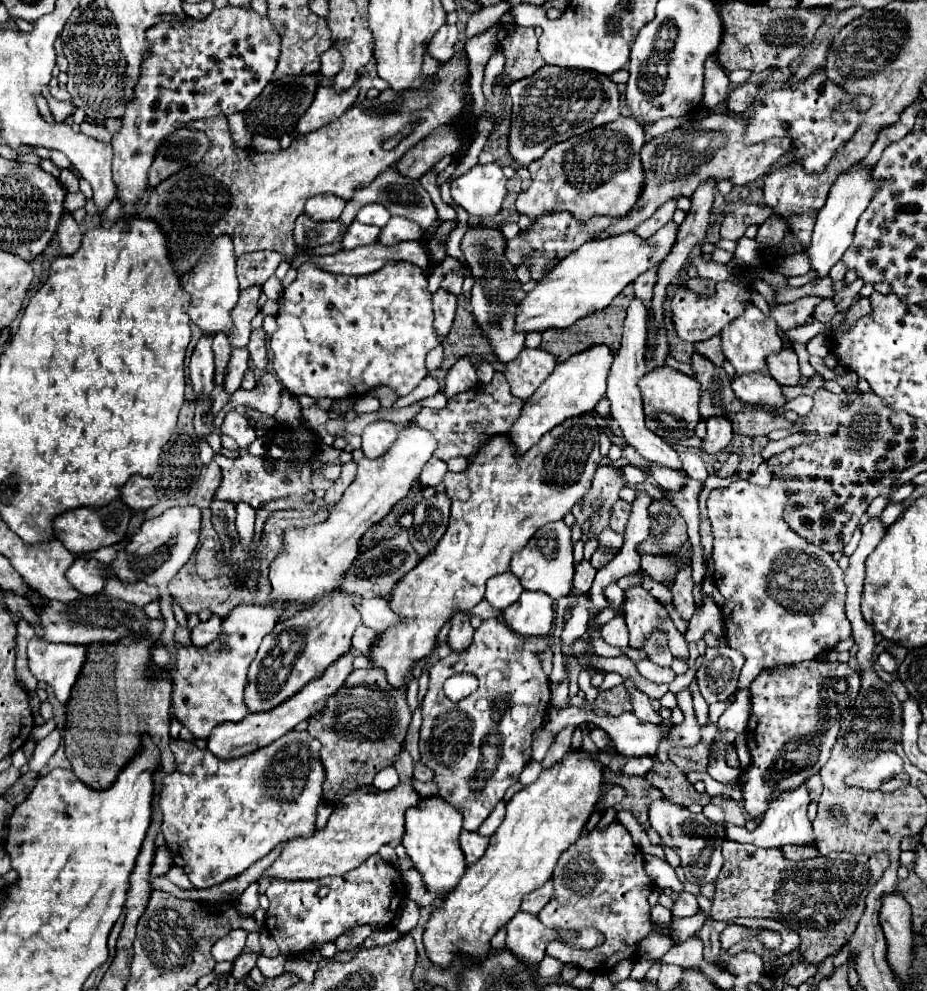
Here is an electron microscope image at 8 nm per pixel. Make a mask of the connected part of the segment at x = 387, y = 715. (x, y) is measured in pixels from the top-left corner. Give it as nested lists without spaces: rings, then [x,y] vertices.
[[[377,668],[353,670],[347,682],[327,700],[325,708],[309,718],[307,732],[321,742],[321,762],[327,770],[323,782],[323,798],[337,804],[355,788],[369,786],[373,776],[391,766],[403,750],[411,708],[403,690],[395,690],[385,680],[385,672]]]

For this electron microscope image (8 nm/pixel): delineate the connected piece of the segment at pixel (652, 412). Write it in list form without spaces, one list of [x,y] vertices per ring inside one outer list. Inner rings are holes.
[[[661,366],[661,368],[653,368],[651,372],[647,372],[641,380],[639,380],[639,390],[643,394],[643,408],[645,408],[645,420],[649,420],[651,428],[653,424],[661,422],[665,424],[671,432],[675,432],[675,418],[677,418],[677,430],[695,430],[699,418],[699,382],[695,382],[695,378],[673,370],[669,366]],[[659,416],[663,420],[659,420]]]

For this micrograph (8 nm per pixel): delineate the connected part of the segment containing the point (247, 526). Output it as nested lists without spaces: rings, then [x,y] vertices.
[[[243,502],[237,504],[237,532],[241,536],[241,544],[245,546],[245,550],[251,548],[253,524],[255,524],[255,510]]]

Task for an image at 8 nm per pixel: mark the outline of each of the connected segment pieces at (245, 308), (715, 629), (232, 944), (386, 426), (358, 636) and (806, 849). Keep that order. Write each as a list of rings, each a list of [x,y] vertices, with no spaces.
[[[251,286],[241,292],[239,302],[231,310],[231,318],[235,324],[235,332],[229,336],[233,348],[245,348],[251,334],[251,320],[257,314],[257,300],[261,296],[261,286]]]
[[[703,594],[703,606],[697,610],[697,614],[693,614],[693,618],[689,622],[689,630],[685,632],[685,640],[687,642],[697,642],[699,638],[703,638],[703,634],[707,630],[711,630],[719,638],[725,636],[721,610],[717,608],[717,604],[711,596]]]
[[[231,930],[227,936],[223,936],[221,940],[215,942],[213,946],[213,958],[217,962],[233,962],[245,948],[245,938],[247,938],[247,932],[245,930]]]
[[[373,422],[363,430],[363,452],[367,458],[375,460],[385,454],[397,440],[397,428],[393,422]]]
[[[359,624],[357,630],[355,630],[355,634],[353,634],[353,648],[355,648],[357,652],[367,652],[367,650],[373,646],[375,636],[377,636],[375,630]]]
[[[785,846],[781,848],[781,852],[783,856],[787,856],[787,860],[807,860],[819,856],[815,846]]]

